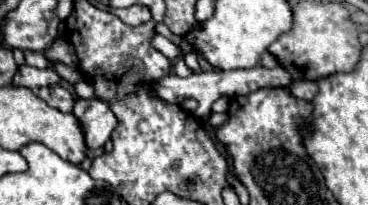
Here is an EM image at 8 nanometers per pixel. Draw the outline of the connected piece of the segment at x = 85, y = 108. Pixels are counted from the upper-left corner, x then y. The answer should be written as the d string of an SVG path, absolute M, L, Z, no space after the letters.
M78 99L74 105L74 117L82 127L84 143L90 151L104 147L104 143L110 139L112 131L118 125L110 105L102 99L90 99L90 101Z

